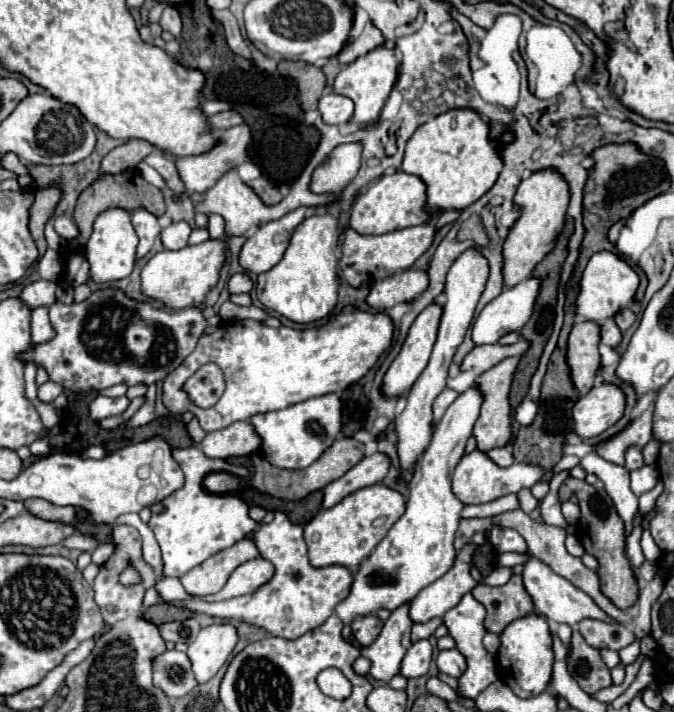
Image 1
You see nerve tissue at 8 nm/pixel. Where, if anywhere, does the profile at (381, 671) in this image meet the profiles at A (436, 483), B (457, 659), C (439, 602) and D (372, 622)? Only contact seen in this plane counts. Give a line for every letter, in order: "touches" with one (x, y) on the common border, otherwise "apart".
A: touches (400, 606)
B: apart
C: touches (409, 612)
D: touches (377, 636)

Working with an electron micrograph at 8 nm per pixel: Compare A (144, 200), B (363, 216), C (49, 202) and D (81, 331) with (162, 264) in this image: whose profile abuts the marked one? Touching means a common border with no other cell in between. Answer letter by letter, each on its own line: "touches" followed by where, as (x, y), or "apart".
A: apart
B: apart
C: apart
D: touches (179, 309)

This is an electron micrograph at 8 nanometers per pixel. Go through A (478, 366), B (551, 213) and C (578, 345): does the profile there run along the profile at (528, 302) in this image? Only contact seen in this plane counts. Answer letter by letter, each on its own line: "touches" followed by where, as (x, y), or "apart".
A: touches (487, 343)
B: touches (518, 282)
C: apart

